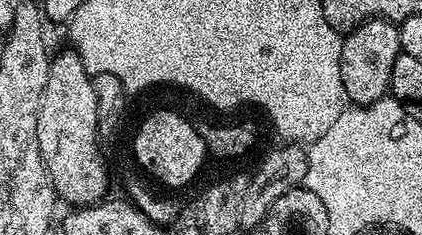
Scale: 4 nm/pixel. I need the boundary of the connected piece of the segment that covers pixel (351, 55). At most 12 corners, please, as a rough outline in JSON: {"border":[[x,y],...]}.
{"border":[[369,19],[342,40],[340,79],[351,104],[387,98],[400,33]]}

